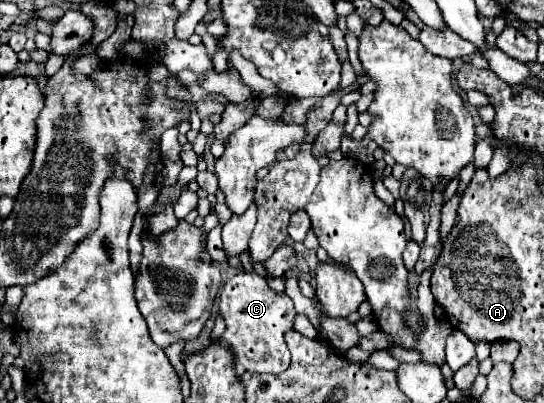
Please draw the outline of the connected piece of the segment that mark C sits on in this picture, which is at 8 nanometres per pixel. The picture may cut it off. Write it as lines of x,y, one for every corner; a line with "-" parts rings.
239,274
237,278
229,278
227,284
221,288
221,296
219,296
219,314
223,316
227,328
223,332
223,344
231,350
233,360
239,368
249,370
249,372
273,372
279,374
283,370
289,368
289,348
283,340
285,330
293,328
293,318
295,318
295,308
293,308
293,300
287,294
279,294
269,290
265,278
257,276
257,274

